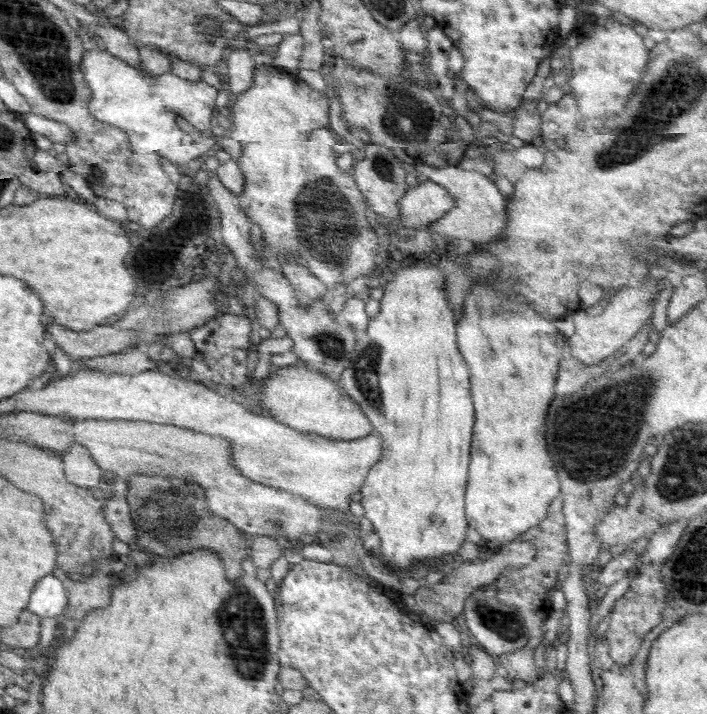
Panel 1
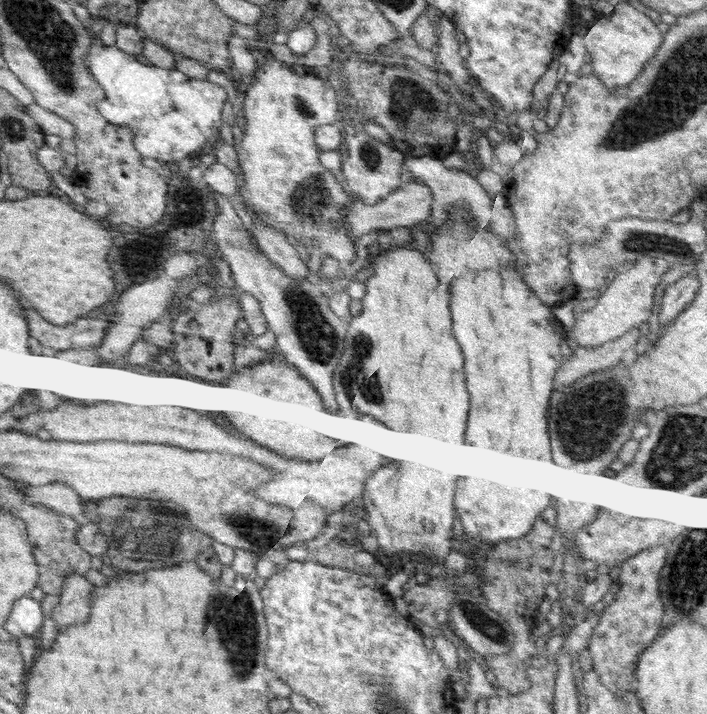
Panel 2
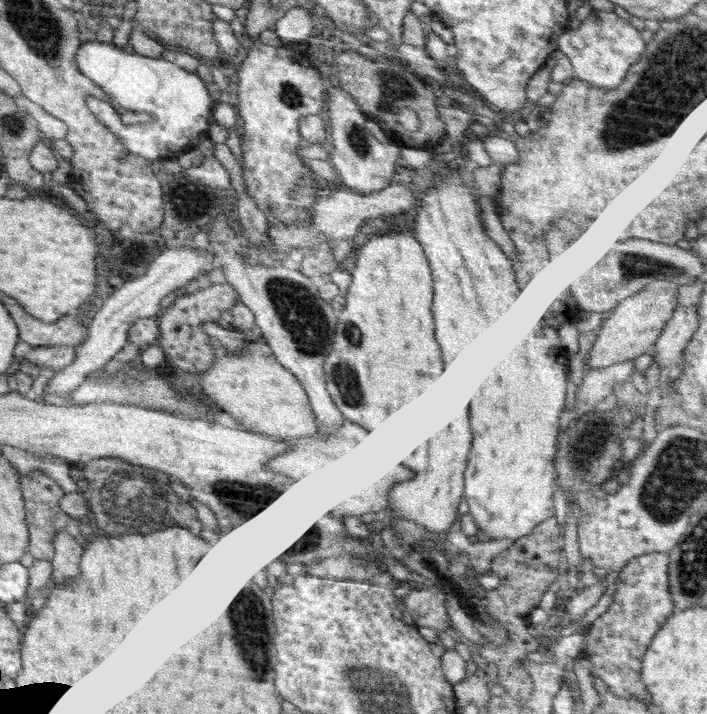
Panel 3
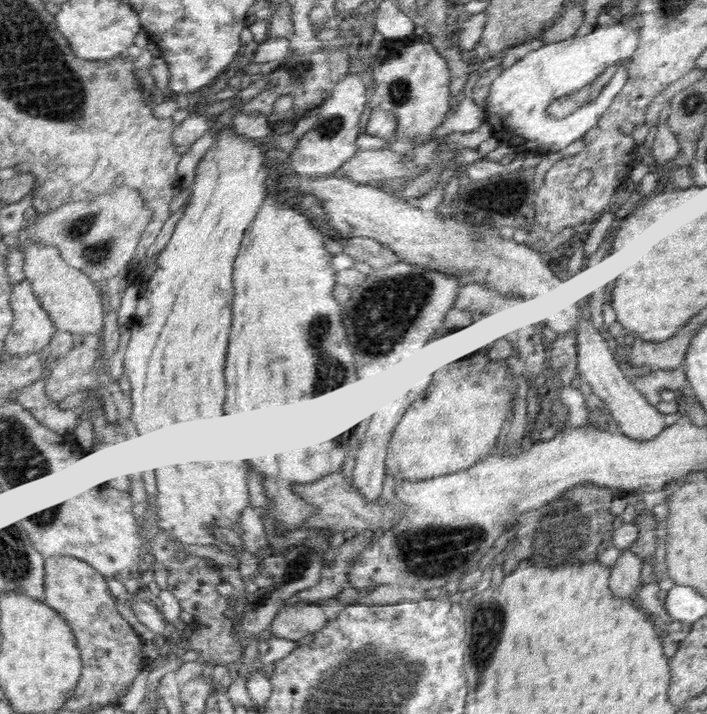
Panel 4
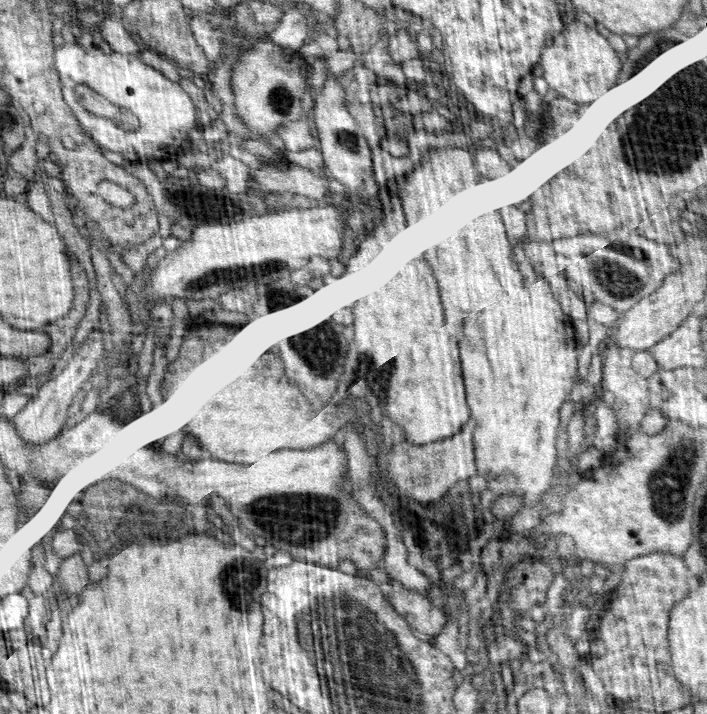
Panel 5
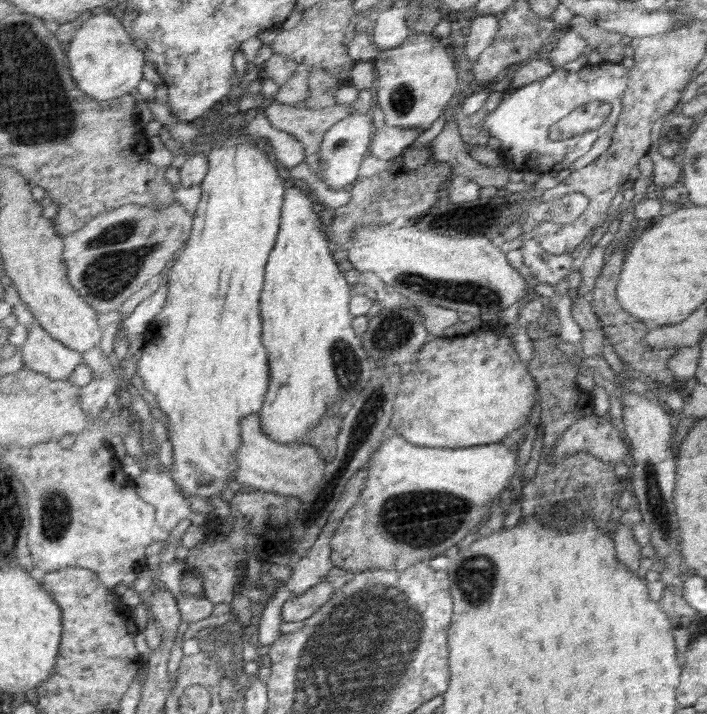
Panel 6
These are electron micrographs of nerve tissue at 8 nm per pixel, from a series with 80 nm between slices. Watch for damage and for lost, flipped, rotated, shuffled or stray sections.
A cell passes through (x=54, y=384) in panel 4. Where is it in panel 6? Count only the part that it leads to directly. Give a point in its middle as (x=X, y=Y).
(x=83, y=512)

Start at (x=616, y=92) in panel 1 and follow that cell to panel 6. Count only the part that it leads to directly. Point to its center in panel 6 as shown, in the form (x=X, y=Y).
(x=105, y=63)

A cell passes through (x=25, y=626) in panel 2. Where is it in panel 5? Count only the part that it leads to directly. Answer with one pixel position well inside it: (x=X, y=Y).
(x=11, y=614)

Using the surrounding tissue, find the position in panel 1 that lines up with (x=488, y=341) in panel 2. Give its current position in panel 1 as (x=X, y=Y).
(x=493, y=356)

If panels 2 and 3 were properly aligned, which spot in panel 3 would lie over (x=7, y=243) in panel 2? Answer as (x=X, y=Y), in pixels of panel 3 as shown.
(x=3, y=241)

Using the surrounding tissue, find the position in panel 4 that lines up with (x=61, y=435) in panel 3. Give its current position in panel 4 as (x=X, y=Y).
(x=631, y=465)

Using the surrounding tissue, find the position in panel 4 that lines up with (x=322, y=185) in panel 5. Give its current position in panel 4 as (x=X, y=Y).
(x=357, y=168)

